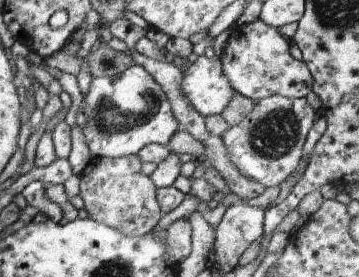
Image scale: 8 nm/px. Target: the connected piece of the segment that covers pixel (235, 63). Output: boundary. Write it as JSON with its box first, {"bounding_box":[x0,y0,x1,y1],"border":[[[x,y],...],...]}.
{"bounding_box":[218,18,314,102],"border":[[[258,18],[231,29],[218,64],[235,92],[254,102],[274,95],[299,99],[311,93],[314,85],[311,71],[303,60],[297,60],[291,55],[289,51],[292,42],[279,32],[280,28],[271,27]]]}

